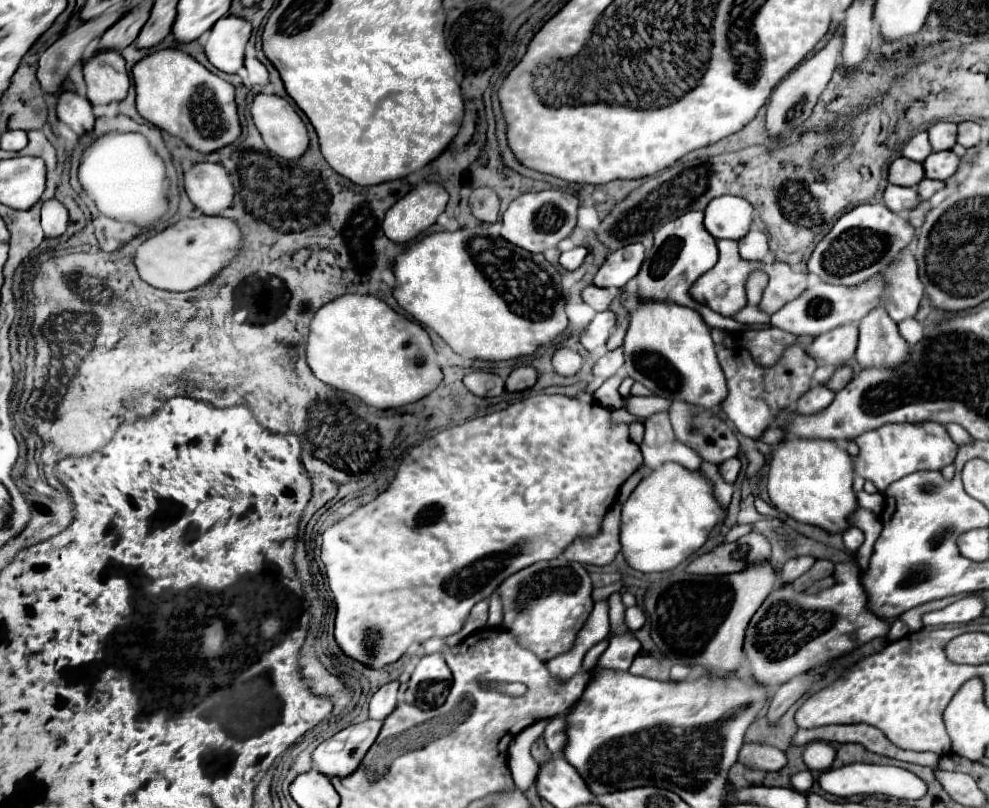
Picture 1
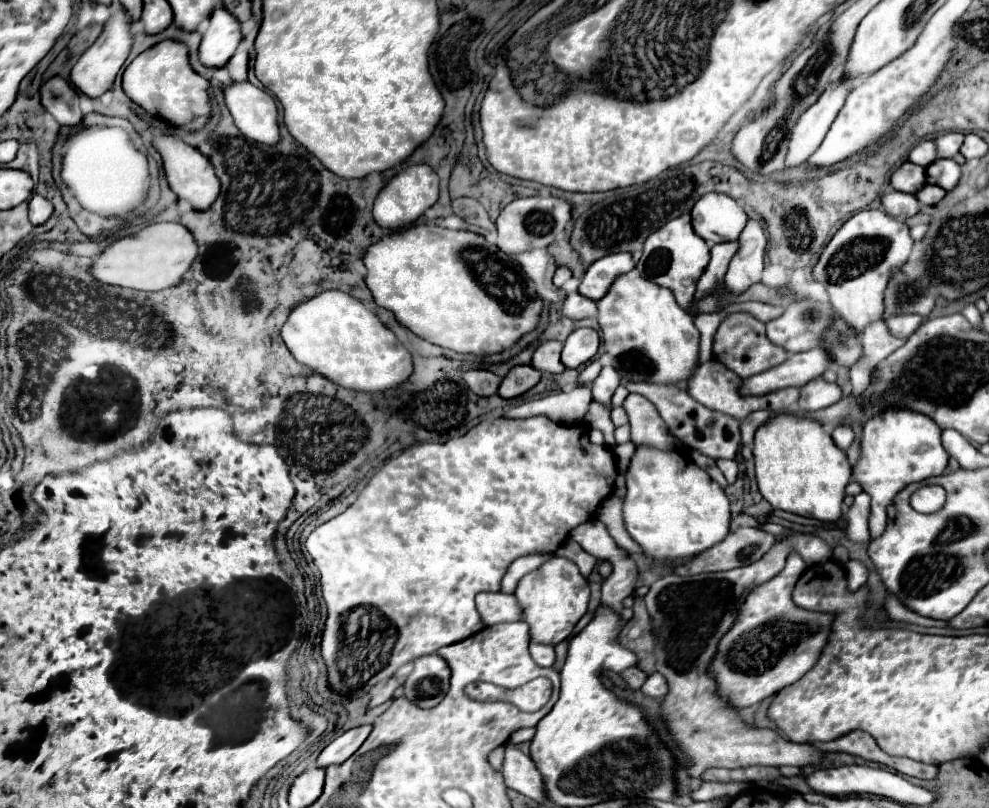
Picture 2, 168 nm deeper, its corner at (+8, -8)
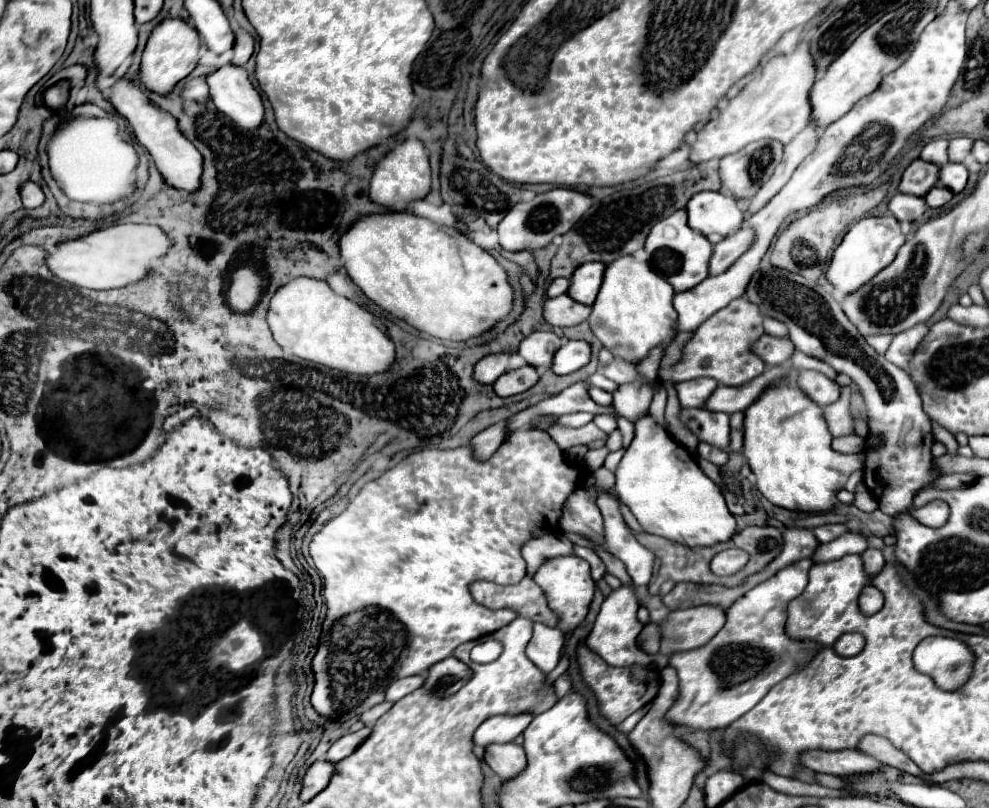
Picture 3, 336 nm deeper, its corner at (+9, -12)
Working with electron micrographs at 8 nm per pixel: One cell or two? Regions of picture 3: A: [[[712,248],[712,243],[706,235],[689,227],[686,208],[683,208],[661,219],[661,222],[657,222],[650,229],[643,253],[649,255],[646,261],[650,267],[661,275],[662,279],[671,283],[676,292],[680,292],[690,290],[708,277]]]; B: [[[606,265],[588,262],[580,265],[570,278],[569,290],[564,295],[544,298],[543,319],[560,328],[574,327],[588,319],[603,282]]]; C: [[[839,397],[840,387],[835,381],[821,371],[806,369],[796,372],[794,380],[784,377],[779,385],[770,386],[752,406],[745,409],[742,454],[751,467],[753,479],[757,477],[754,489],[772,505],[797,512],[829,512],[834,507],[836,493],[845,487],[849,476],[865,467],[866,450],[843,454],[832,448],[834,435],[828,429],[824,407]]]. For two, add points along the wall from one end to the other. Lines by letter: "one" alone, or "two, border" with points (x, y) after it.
A: one
B: two, border (566, 294), (574, 300), (591, 306)
C: two, border (794, 379), (795, 383), (823, 408)

